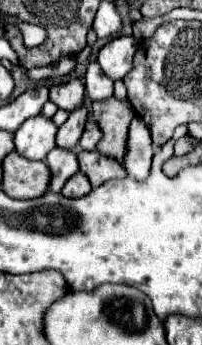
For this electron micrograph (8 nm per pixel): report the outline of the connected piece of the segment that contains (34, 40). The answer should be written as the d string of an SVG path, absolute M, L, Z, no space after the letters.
M21 21L17 23L17 27L23 33L25 47L37 47L47 39L47 31L43 27L37 27L37 25L31 25L31 23L21 23Z

